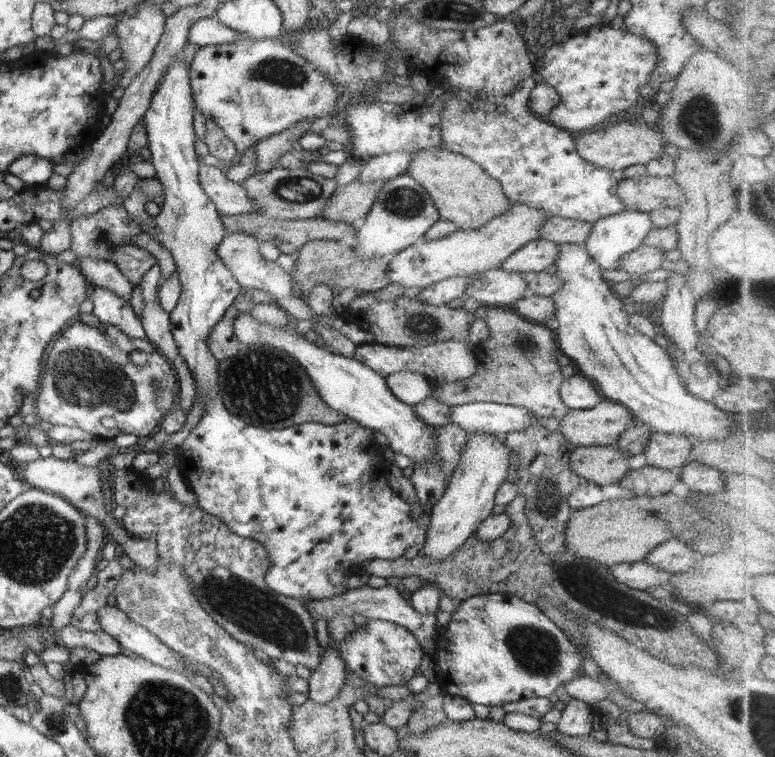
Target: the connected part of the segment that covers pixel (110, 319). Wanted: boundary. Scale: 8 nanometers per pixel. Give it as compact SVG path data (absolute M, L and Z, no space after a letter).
M93 286L90 289L89 299L94 304L91 313L102 323L113 324L131 337L145 338L141 320L136 317L134 309L125 298L119 297L111 290Z

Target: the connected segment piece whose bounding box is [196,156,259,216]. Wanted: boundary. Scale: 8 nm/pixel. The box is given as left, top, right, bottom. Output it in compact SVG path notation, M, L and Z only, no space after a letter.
M202 157L198 159L198 179L201 181L202 190L210 198L220 213L226 216L234 216L259 212L256 203L248 197L241 183L231 181L225 170L212 165L200 163Z

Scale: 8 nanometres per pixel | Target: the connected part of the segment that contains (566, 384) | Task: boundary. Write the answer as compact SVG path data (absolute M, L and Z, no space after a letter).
M574 374L560 385L560 397L568 409L592 409L605 398L595 384L585 376Z

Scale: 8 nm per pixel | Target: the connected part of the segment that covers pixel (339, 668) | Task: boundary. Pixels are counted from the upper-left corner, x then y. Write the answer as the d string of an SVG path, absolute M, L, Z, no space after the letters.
M329 644L328 651L307 680L310 683L309 699L316 704L334 700L345 686L347 673L338 646Z

